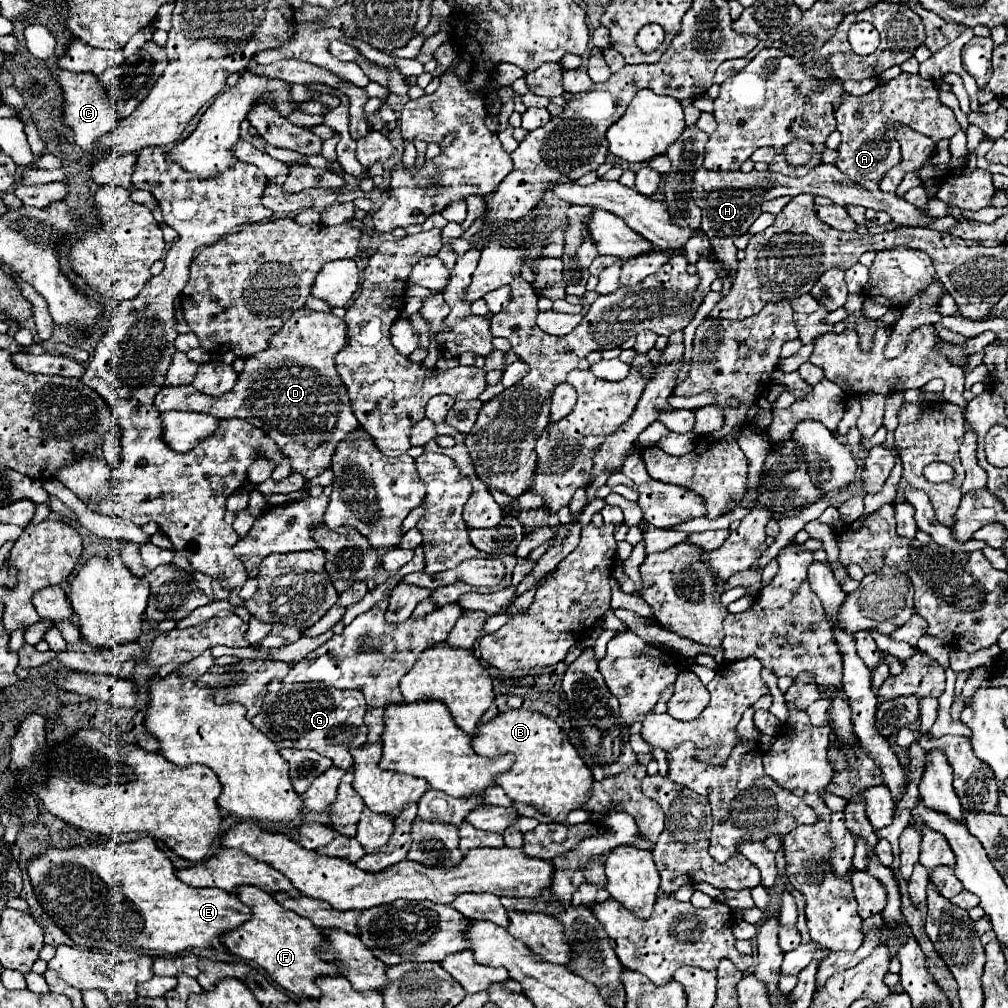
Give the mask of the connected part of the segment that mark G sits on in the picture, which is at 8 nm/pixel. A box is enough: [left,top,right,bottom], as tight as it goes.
[252,682,366,770]

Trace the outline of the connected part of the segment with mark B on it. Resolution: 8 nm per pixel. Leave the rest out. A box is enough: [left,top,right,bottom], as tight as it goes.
[472,708,592,822]

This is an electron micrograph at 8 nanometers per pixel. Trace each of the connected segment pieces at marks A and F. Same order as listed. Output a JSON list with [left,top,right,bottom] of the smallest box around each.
[[836,72,960,190],[222,884,338,998]]

